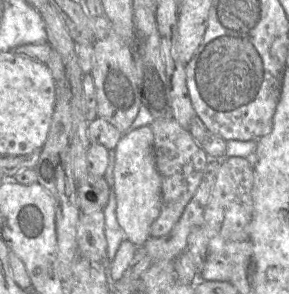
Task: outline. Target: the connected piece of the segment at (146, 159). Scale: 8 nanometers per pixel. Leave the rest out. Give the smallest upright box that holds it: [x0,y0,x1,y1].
[114,125,162,248]

